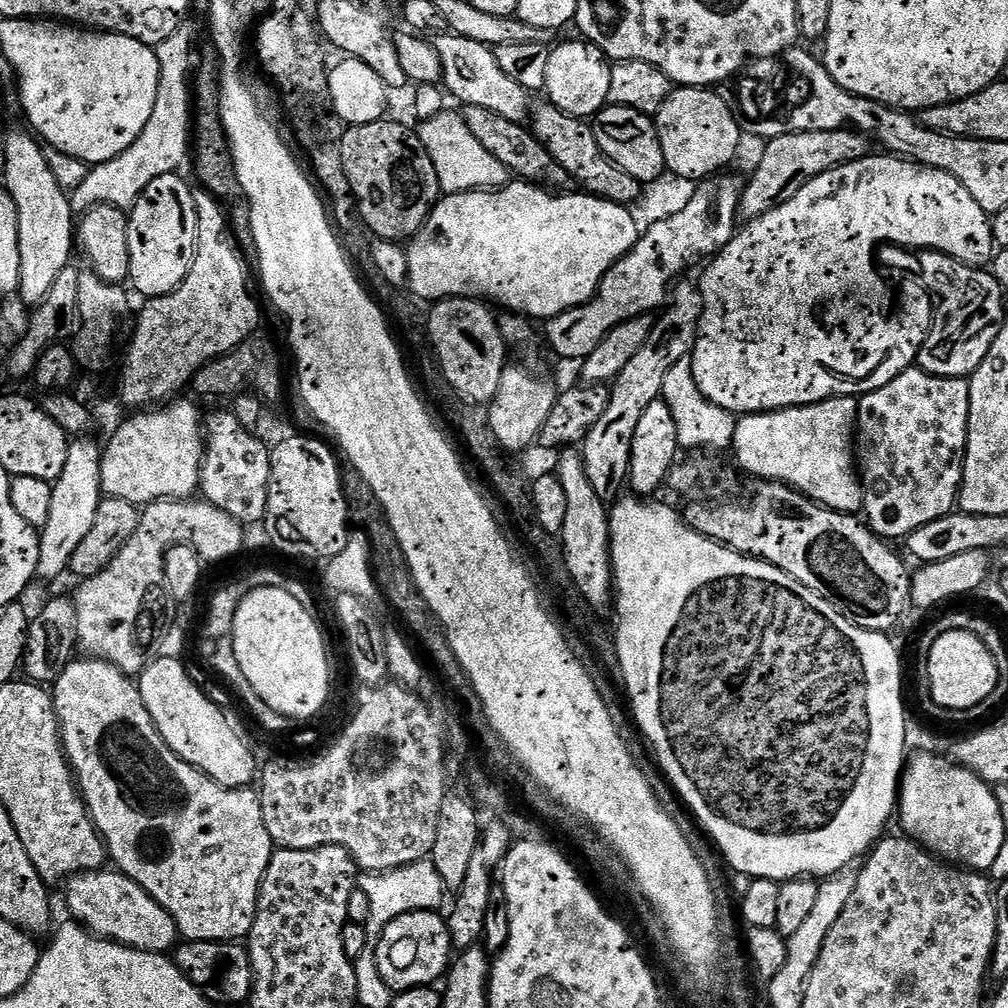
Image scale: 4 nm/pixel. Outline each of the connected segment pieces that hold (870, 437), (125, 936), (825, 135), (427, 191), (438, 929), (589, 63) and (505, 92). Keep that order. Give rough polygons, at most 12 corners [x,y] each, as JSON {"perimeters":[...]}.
{"perimeters":[[[968,380],[859,397],[863,515],[903,541],[957,507]],[[119,870],[67,881],[93,936],[171,953],[174,918]],[[839,128],[773,136],[740,194],[741,221],[869,155]],[[345,127],[342,166],[373,237],[415,236],[442,195],[419,131]],[[436,910],[394,918],[375,941],[396,992],[435,985],[454,956]],[[583,39],[546,62],[550,103],[592,118],[608,104],[612,64]],[[437,35],[443,87],[461,105],[524,124],[530,94],[495,51]]]}

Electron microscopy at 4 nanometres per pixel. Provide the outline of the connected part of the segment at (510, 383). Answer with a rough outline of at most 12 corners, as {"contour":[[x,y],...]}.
{"contour":[[505,367],[488,417],[509,453],[537,443],[558,395]]}

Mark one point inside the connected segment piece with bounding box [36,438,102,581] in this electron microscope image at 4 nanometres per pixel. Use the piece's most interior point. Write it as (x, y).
(76, 495)

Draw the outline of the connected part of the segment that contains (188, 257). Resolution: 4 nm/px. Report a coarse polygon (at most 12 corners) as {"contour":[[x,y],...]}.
{"contour":[[154,178],[128,212],[130,274],[165,296],[196,256],[193,185]]}

